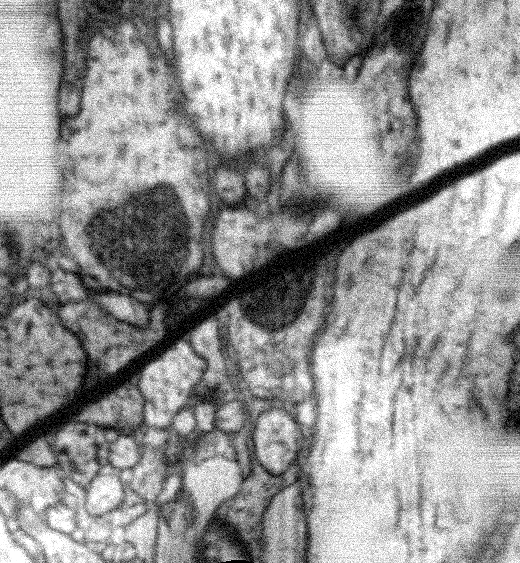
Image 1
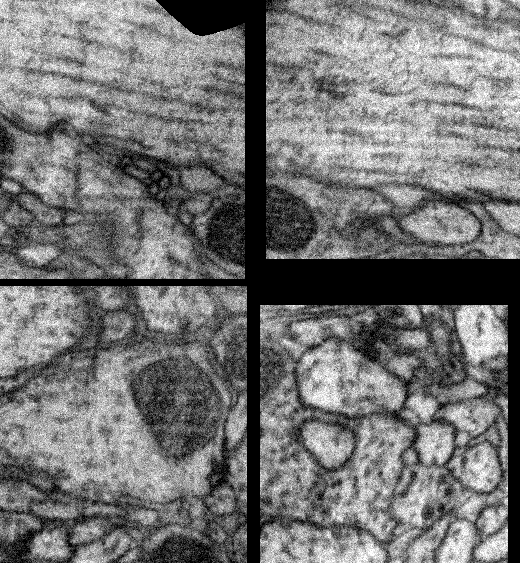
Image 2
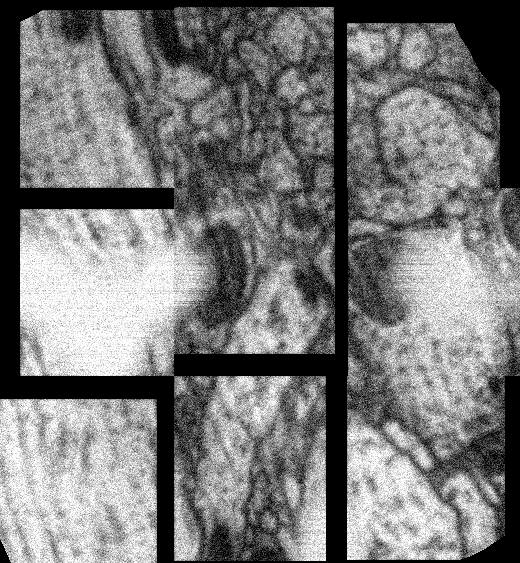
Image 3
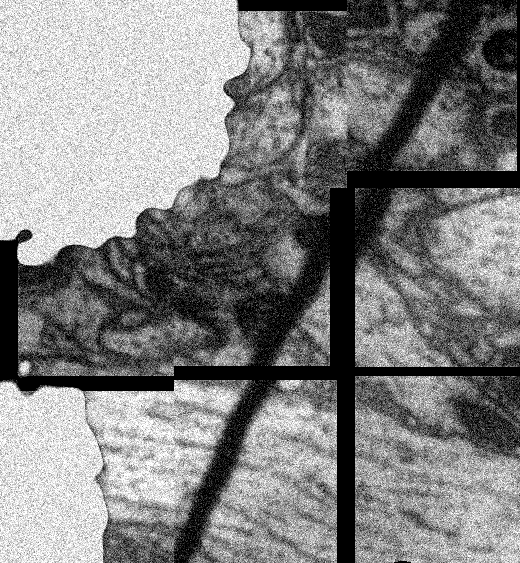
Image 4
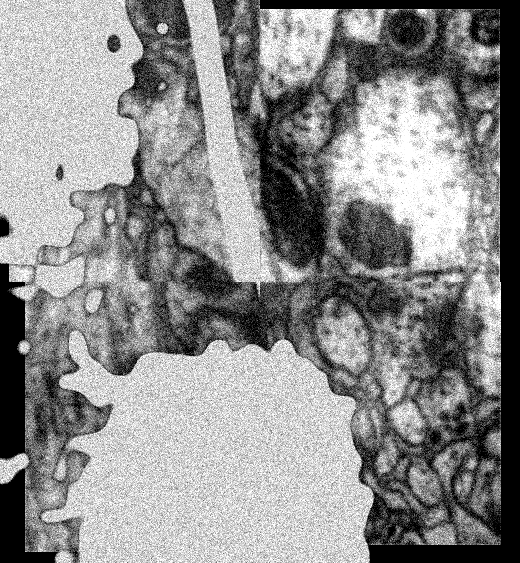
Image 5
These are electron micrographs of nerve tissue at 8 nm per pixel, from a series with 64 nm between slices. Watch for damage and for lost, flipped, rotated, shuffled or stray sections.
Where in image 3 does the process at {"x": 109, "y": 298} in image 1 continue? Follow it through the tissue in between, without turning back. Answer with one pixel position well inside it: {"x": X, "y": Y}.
{"x": 359, "y": 225}

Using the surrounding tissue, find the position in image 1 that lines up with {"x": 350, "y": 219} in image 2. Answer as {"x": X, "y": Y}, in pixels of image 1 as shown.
{"x": 284, "y": 361}

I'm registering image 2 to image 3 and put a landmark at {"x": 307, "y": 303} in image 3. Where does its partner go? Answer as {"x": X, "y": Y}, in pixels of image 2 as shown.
{"x": 167, "y": 313}

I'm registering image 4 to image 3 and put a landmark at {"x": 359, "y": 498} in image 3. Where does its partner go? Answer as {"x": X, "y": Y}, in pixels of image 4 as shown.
{"x": 500, "y": 248}

